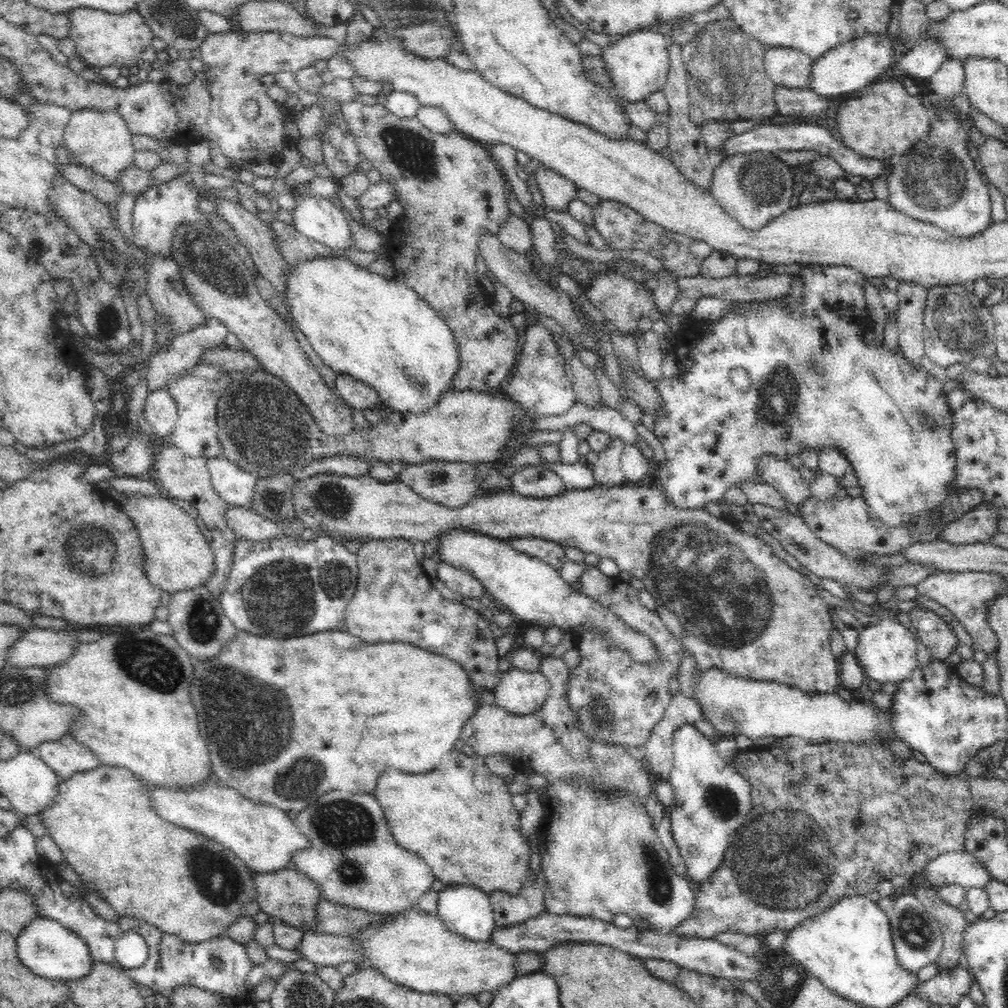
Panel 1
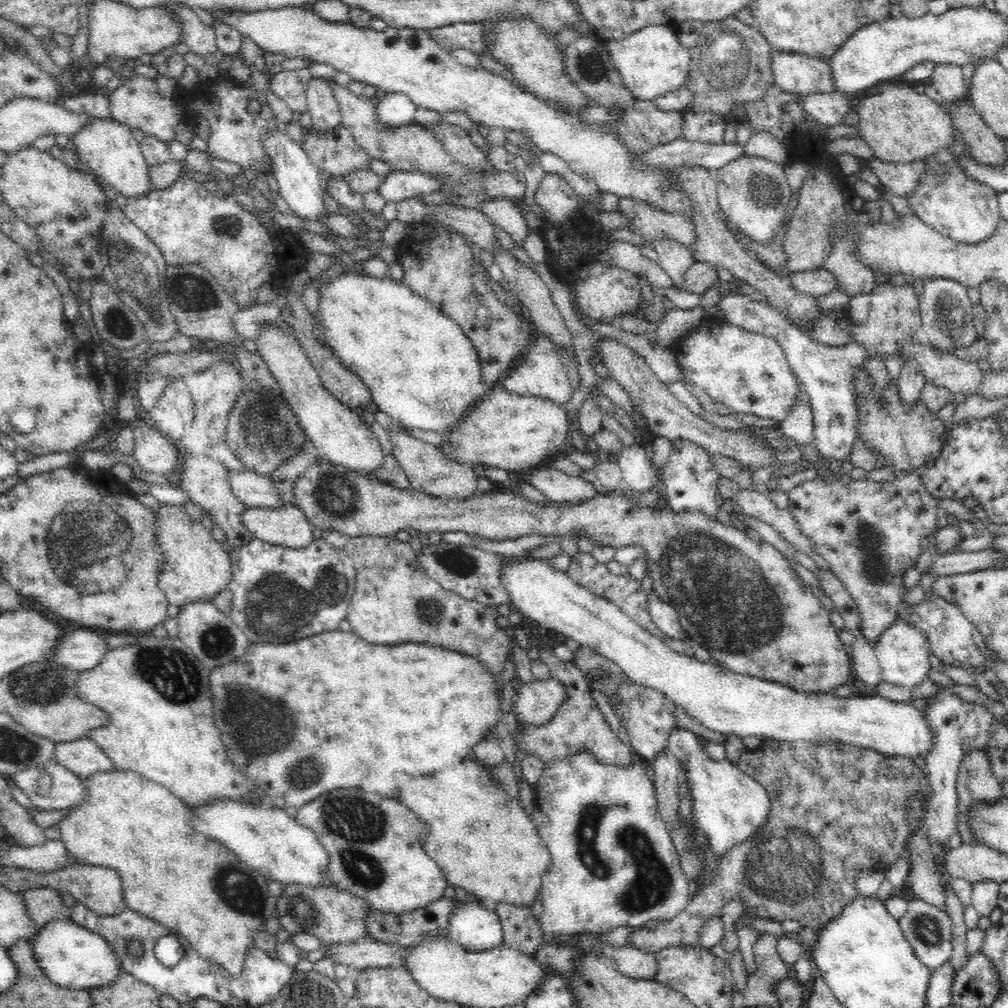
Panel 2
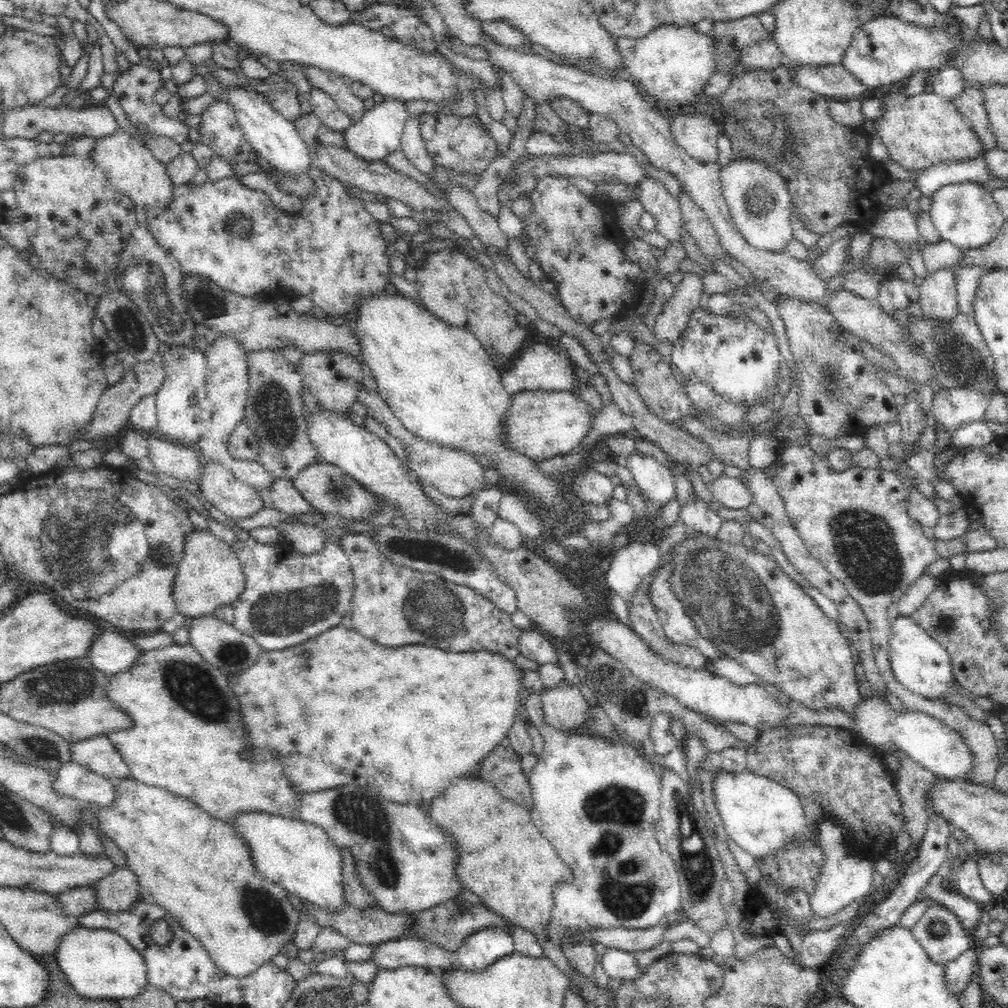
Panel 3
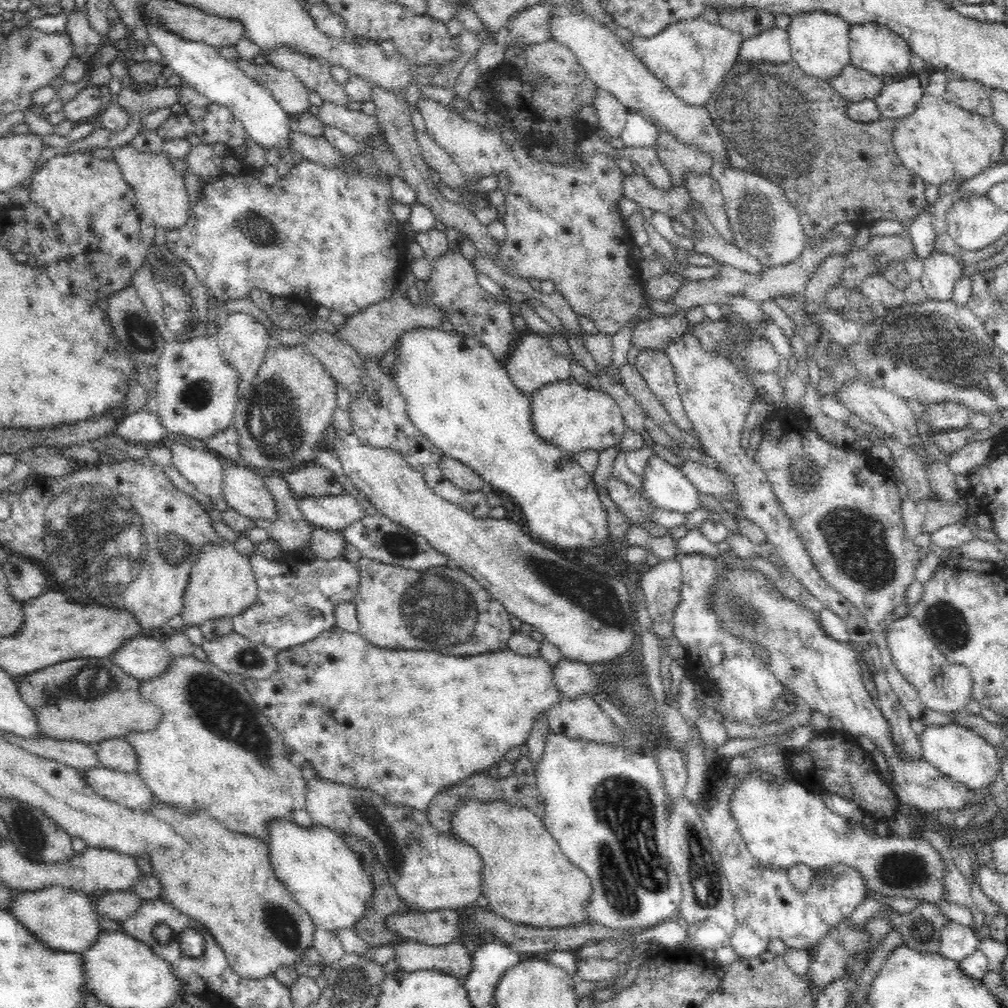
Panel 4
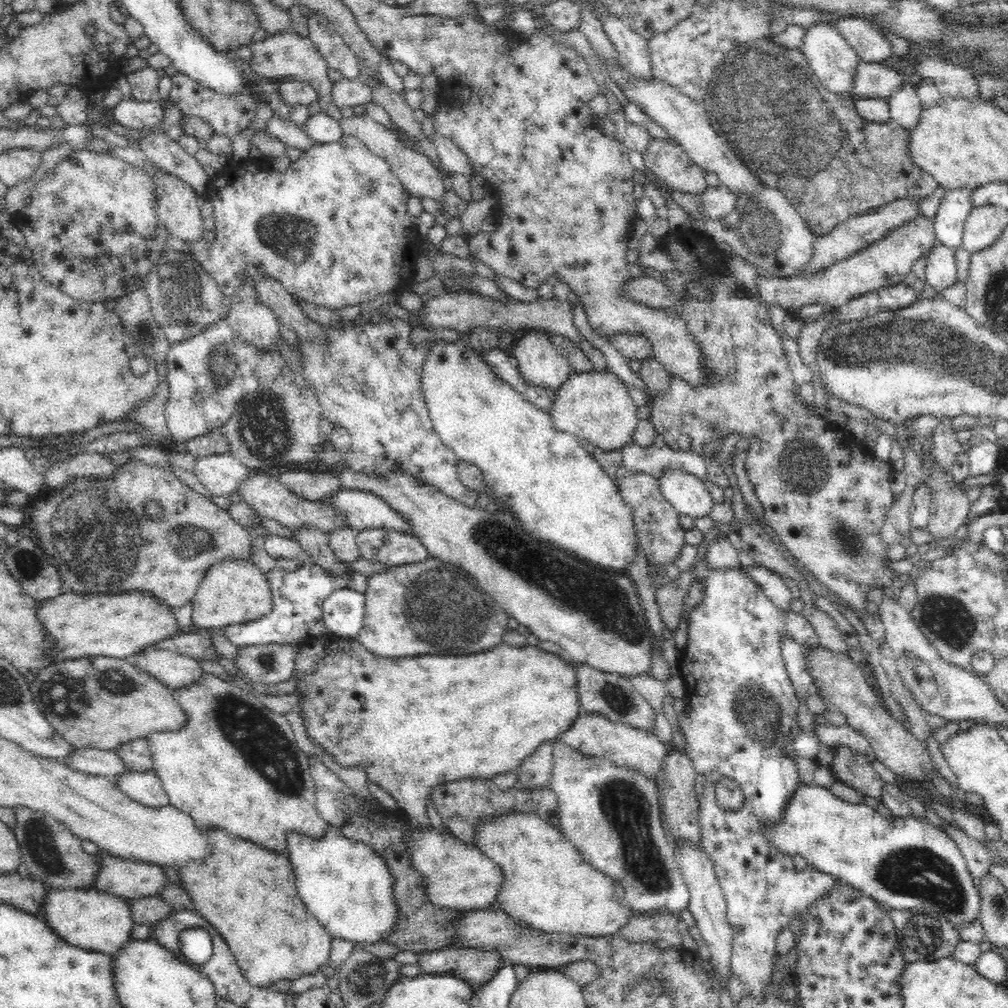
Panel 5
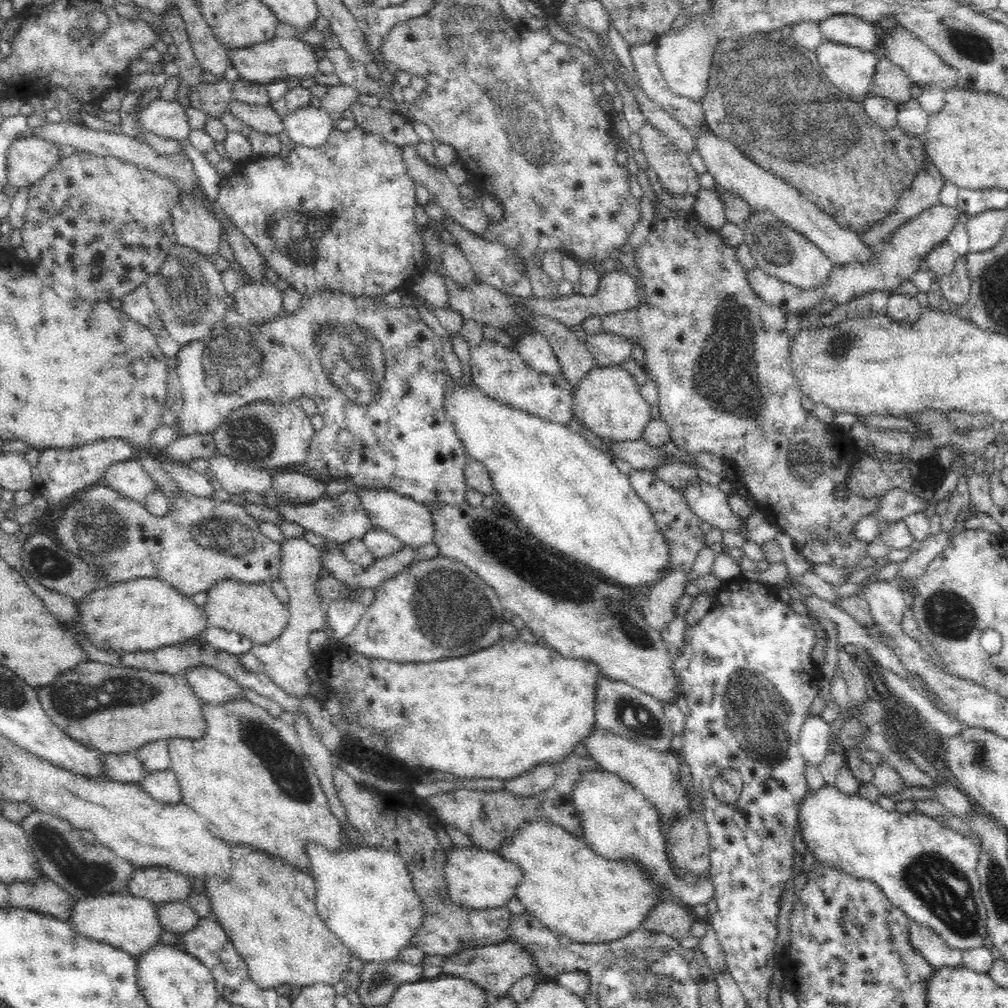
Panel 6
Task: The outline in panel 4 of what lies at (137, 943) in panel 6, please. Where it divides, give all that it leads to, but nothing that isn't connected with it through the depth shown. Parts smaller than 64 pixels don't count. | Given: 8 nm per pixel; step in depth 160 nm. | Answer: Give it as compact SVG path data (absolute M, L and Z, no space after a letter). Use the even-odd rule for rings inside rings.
M52 885L37 891L21 891L9 902L7 911L14 913L22 925L31 930L39 941L60 952L81 953L98 943L106 933L98 925L100 912L96 897L79 889Z

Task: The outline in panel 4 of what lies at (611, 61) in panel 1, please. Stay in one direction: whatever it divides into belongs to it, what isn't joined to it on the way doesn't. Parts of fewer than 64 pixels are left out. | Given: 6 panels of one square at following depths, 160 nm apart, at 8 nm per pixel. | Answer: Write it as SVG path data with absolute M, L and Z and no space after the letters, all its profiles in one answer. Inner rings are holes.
M693 17L692 20L680 20L670 24L652 38L636 37L632 38L631 51L639 57L647 66L647 69L656 77L659 77L676 96L685 100L690 105L705 105L712 93L717 89L718 84L724 80L728 68L732 68L732 63L737 59L737 54L746 39L739 32L728 30L719 25L712 24L706 19Z

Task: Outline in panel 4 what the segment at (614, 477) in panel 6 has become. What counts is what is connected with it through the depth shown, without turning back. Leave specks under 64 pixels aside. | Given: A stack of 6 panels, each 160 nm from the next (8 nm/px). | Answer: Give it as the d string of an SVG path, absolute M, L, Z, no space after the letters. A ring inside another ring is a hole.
M414 328L407 333L400 335L393 346L396 351L396 362L392 364L392 369L395 371L395 380L398 381L398 387L402 391L403 396L406 396L408 416L415 424L415 427L434 445L439 448L444 456L450 456L452 459L458 460L462 464L466 464L472 468L474 472L482 475L485 482L489 482L493 488L498 488L502 492L506 492L510 498L524 512L524 518L528 520L528 528L530 528L530 536L532 538L542 538L546 542L554 542L562 548L594 548L594 546L606 546L610 542L610 531L608 530L608 519L606 518L606 509L602 506L602 501L598 500L598 489L596 483L578 464L568 462L566 458L566 449L562 445L554 443L552 440L543 440L538 433L534 431L534 424L531 423L531 400L529 396L520 392L520 389L515 387L508 376L507 370L503 361L496 359L486 345L482 344L478 339L465 335L464 333L455 333L440 329Z

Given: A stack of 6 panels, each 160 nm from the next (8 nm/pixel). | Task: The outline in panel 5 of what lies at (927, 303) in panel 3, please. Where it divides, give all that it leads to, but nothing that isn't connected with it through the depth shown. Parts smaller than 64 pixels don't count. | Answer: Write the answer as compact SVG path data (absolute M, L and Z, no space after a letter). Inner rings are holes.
M938 243L927 255L925 282L930 284L938 294L958 281L955 251Z

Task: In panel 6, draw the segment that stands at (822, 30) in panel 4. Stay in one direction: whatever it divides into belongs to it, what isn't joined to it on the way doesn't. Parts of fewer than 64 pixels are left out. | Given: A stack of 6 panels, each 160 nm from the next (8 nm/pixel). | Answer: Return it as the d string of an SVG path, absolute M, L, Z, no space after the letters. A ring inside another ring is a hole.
M823 40L815 51L824 74L836 88L860 103L870 96L878 54L870 49L849 47L829 40Z

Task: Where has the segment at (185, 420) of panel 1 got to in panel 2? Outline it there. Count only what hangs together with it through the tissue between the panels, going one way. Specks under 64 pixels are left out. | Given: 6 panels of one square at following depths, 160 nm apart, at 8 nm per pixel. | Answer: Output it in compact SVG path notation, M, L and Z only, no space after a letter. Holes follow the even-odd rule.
M216 362L210 368L184 375L182 379L194 396L195 418L190 430L184 433L182 439L176 441L178 446L192 457L205 457L221 463L228 471L248 471L231 451L225 437L228 415L238 395L246 390L246 385L238 370L228 362Z

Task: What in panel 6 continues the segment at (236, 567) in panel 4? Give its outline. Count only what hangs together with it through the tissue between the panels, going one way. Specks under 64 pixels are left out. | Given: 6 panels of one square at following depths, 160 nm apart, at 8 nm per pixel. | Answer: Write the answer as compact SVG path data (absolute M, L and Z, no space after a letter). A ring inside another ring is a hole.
M234 579L218 582L210 587L204 604L209 626L232 631L248 638L257 646L267 646L283 634L289 621L289 607L274 595L270 586L236 582Z

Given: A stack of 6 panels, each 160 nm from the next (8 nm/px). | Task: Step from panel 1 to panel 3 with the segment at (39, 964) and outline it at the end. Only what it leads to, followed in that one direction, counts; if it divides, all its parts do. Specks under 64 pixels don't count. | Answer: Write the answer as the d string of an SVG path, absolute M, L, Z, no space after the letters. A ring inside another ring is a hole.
M74 928L54 957L74 992L89 999L136 999L150 986L145 958L120 934L107 929Z

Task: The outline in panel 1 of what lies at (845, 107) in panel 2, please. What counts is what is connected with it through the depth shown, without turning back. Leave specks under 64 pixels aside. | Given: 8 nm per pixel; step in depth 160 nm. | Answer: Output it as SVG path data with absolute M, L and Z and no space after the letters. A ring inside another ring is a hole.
M775 85L775 103L782 116L821 116L828 110L832 100L818 96L808 89L788 88Z

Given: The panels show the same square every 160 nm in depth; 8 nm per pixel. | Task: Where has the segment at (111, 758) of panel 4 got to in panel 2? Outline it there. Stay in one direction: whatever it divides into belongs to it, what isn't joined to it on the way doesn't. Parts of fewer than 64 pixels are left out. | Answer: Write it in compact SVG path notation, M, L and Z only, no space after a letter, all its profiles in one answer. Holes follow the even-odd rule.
M87 737L56 744L54 762L84 779L115 768L107 753Z

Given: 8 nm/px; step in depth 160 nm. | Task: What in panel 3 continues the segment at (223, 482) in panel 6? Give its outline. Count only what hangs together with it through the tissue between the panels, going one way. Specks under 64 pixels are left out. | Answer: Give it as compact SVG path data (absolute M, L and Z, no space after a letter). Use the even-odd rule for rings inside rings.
M146 435L148 458L157 472L172 476L180 481L193 480L199 484L203 471L202 459L187 444L171 442L167 439Z

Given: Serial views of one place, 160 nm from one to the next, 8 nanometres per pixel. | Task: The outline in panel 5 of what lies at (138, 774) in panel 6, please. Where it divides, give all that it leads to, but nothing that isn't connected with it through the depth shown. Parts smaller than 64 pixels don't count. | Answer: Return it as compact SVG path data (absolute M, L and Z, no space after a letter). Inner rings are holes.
M75 747L75 752L62 762L76 772L103 776L110 779L119 778L127 772L126 763L115 750L105 751L94 747Z

